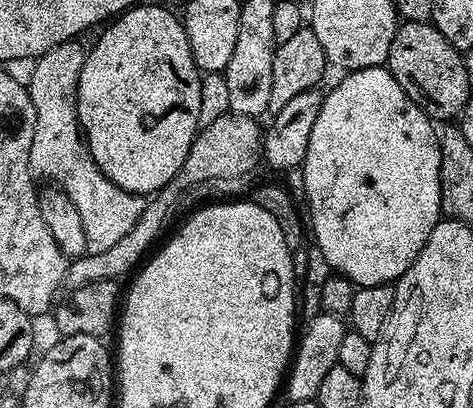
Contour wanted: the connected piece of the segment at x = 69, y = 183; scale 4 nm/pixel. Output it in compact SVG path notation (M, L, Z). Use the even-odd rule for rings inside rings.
M78 40L66 41L53 47L53 51L45 51L45 55L34 58L31 81L26 82L35 112L29 159L32 170L48 169L55 176L54 184L67 193L81 215L88 250L100 253L109 251L109 247L121 243L121 239L133 231L133 225L141 219L145 201L140 194L125 191L109 180L87 150L77 115L79 72L87 58L87 49L79 44Z

